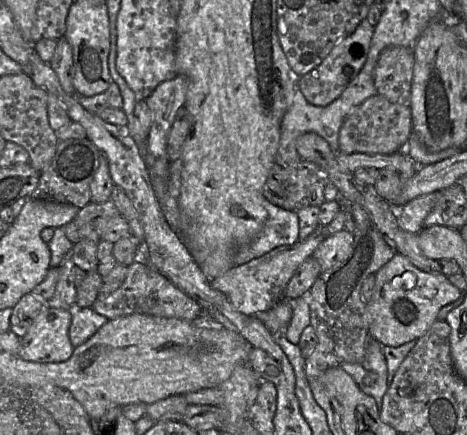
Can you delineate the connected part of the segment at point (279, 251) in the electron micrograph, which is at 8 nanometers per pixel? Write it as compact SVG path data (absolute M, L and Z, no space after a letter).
M317 229L305 240L296 244L274 248L261 257L241 266L233 266L228 271L213 279L210 285L223 293L232 307L248 316L268 311L284 298L284 290L298 267L312 256L318 245L327 237Z

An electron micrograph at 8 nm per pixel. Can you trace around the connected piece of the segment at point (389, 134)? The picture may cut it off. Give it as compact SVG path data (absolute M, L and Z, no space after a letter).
M375 95L368 98L345 118L339 131L339 149L343 154L367 153L390 155L407 145L412 133L411 110L408 105L392 103Z

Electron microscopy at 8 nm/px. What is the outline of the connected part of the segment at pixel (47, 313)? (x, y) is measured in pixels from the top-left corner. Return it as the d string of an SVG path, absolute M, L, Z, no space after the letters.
M44 305L26 334L21 337L19 356L31 362L60 363L74 351L69 339L74 307L52 308Z

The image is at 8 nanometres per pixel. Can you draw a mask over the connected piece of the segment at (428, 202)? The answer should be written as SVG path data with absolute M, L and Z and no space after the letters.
M439 192L417 197L397 209L398 225L401 229L418 234L424 228L424 220L435 206Z

